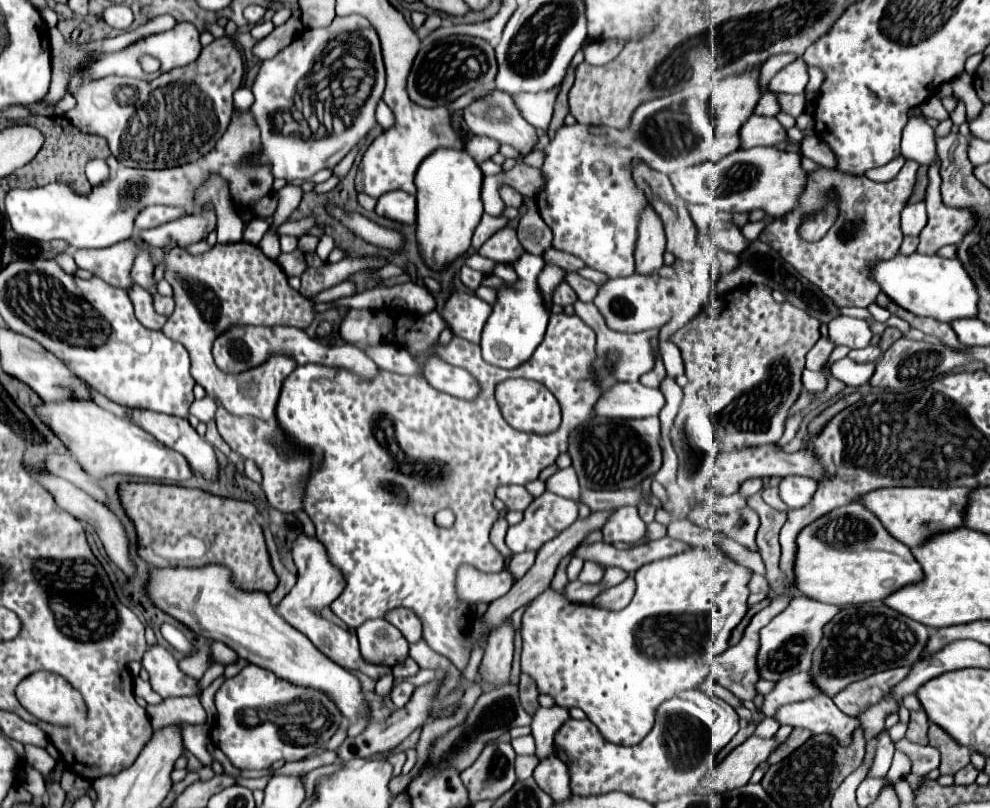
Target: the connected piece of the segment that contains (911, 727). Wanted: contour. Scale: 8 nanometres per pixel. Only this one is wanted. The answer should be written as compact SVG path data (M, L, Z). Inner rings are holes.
M912 711L910 713L910 721L908 721L906 739L926 745L928 743L926 741L926 731L928 731L928 717L922 711Z

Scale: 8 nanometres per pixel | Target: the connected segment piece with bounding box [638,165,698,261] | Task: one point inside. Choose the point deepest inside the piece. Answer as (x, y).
(680, 230)

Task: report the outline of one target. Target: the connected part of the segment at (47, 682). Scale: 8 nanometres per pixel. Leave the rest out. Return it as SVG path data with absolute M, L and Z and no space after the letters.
M38 671L28 675L16 689L16 695L20 699L20 703L38 719L44 719L48 723L56 723L56 725L72 725L80 719L84 719L86 713L86 705L80 693L76 693L76 689L60 675L56 673L48 673L48 671Z

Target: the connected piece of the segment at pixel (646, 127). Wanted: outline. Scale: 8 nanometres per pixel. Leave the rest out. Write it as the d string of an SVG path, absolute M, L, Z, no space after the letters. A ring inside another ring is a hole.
M752 69L750 73L726 77L722 81L710 81L706 87L698 91L688 89L646 101L634 111L630 125L624 129L606 125L588 127L580 123L560 127L552 137L550 145L544 149L546 157L541 167L544 174L544 189L536 195L540 217L554 233L552 247L580 257L588 267L602 271L608 277L632 275L636 227L640 221L640 211L649 204L632 179L632 162L642 161L652 169L670 175L682 165L718 161L738 149L740 145L738 129L752 115L758 99L760 99L758 69Z

